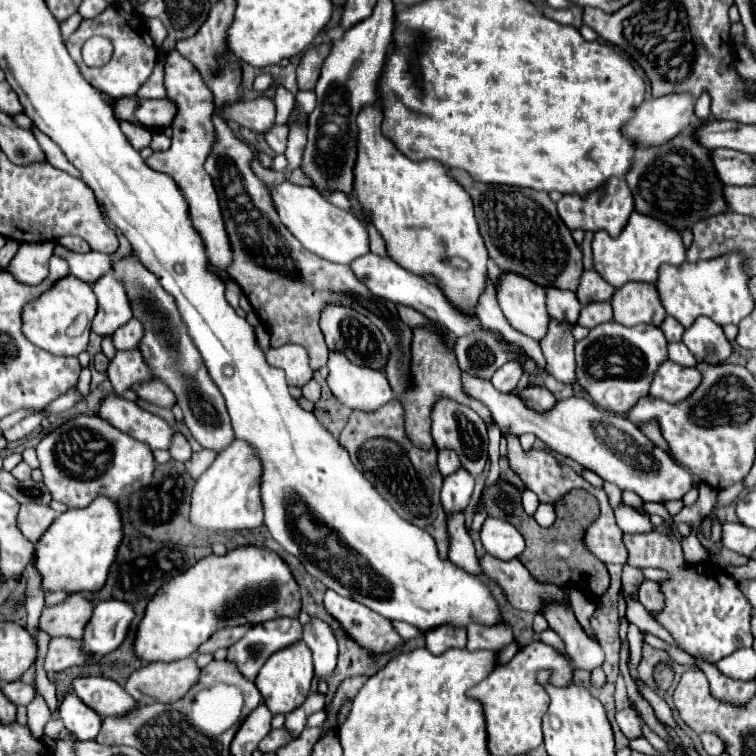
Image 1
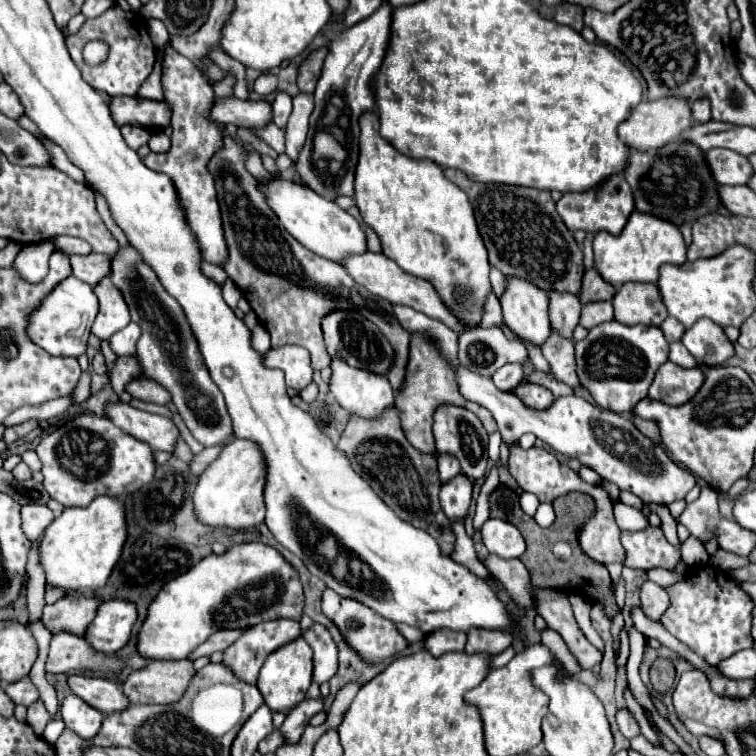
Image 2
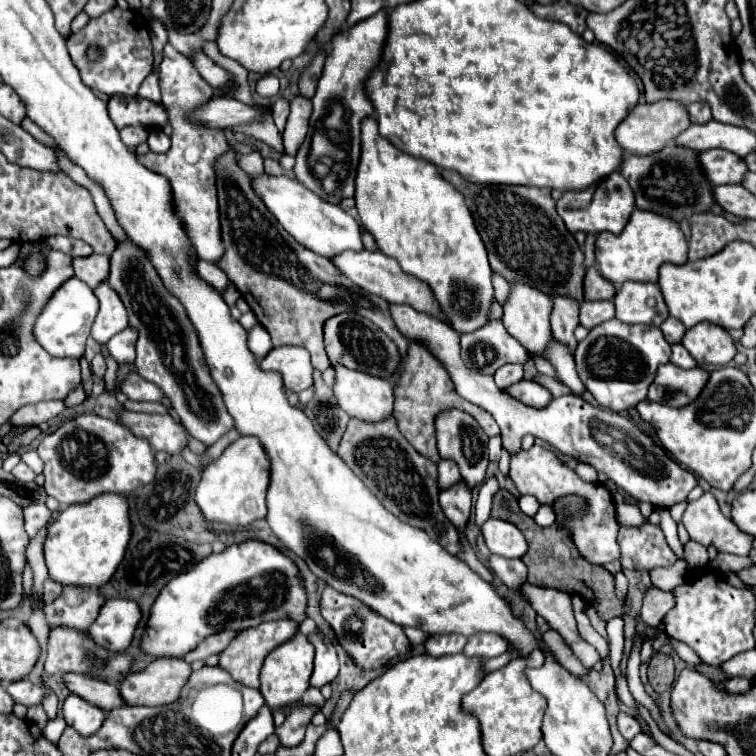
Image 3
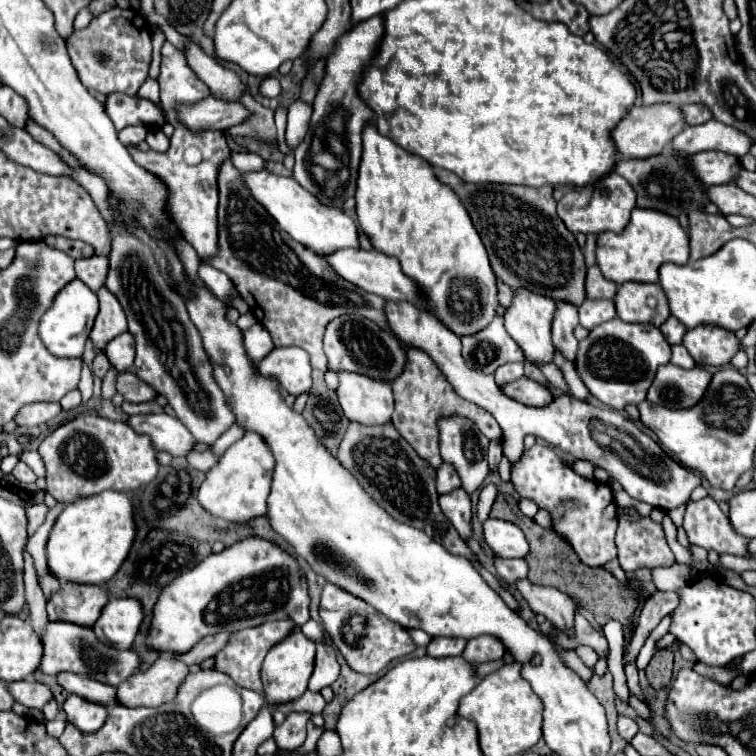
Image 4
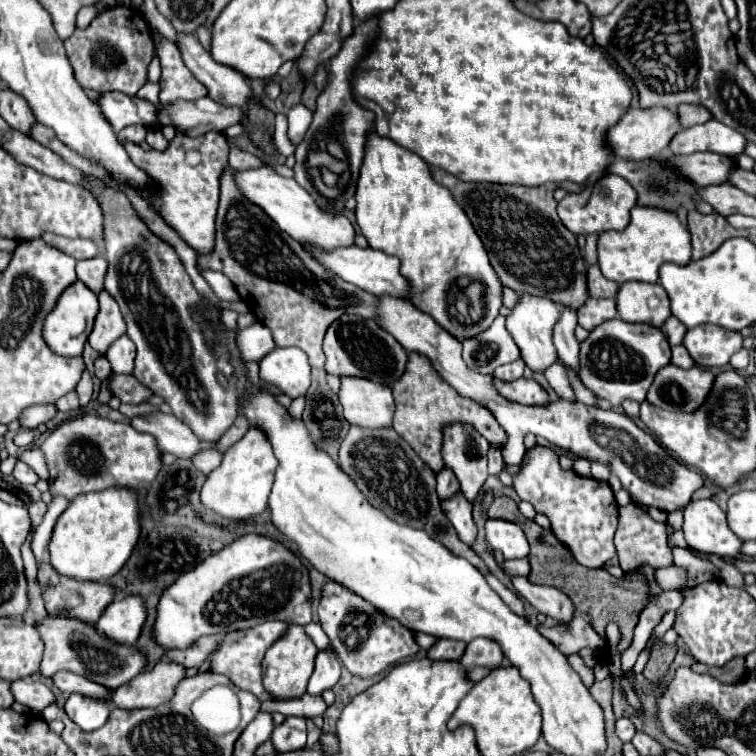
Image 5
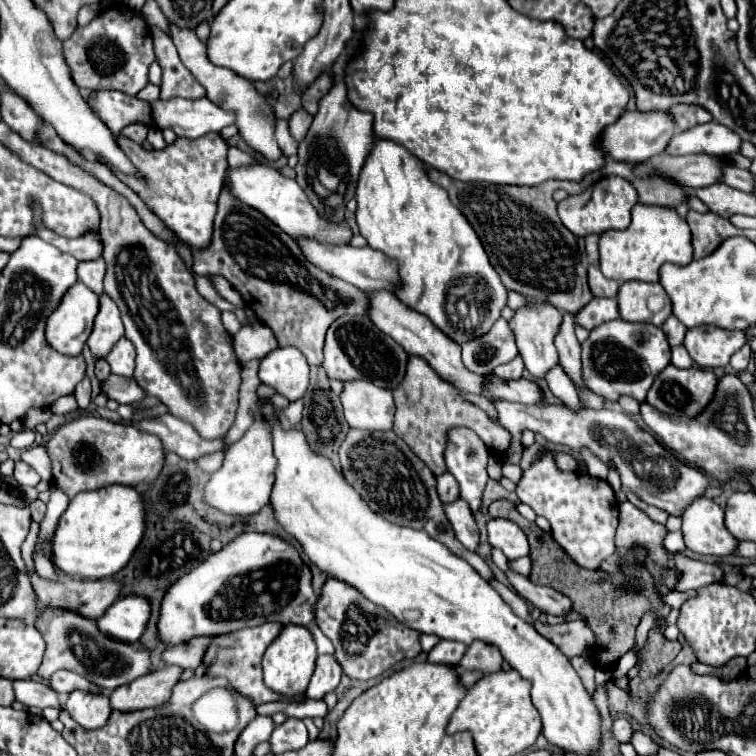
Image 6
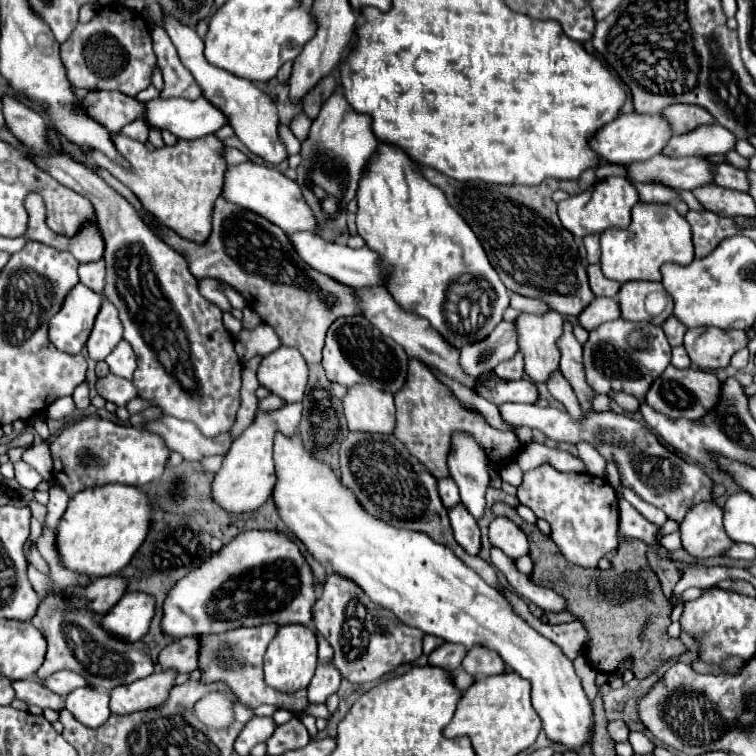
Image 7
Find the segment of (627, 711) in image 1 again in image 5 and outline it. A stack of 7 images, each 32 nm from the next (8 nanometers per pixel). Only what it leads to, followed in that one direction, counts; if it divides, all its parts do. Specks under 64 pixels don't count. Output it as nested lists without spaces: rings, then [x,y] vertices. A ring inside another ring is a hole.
[[[618,718],[616,720],[616,736],[622,742],[630,742],[634,734],[636,734],[636,728],[634,728],[634,724],[628,718]]]

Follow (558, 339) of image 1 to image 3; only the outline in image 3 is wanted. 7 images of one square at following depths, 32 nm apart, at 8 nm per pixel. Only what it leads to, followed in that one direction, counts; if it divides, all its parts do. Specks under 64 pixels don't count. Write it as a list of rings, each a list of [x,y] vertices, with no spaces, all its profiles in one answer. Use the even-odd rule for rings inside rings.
[[[552,340],[546,356],[548,356],[548,360],[554,364],[560,380],[572,390],[572,394],[574,394],[574,396],[582,396],[582,394],[586,392],[586,388],[584,388],[582,380],[580,380],[578,374],[576,374],[576,364],[574,364],[574,358],[572,358],[572,354],[568,352],[568,348],[564,348],[562,344],[556,344],[556,342]]]

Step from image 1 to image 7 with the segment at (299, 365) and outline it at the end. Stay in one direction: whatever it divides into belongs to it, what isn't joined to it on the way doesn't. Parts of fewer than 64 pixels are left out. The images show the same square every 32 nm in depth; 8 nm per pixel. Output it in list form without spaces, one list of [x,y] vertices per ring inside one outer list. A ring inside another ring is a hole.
[[[280,346],[262,358],[256,376],[260,386],[280,396],[286,404],[300,402],[308,382],[308,364],[296,348]]]

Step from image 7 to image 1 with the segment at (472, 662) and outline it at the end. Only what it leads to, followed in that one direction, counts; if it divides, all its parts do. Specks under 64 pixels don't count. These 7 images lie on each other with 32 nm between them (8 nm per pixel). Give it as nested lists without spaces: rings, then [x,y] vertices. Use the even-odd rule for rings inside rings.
[[[498,624],[498,626],[468,626],[468,644],[466,648],[472,650],[492,650],[500,652],[504,646],[508,646],[514,640],[512,626],[510,624]]]

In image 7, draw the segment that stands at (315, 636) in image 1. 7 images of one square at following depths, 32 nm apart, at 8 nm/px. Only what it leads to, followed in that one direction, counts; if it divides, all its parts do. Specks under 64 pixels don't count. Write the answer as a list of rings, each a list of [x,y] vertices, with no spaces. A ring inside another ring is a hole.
[[[334,664],[330,666],[318,666],[310,686],[308,686],[308,700],[310,704],[326,704],[326,700],[338,692],[340,688],[340,674],[334,668]]]

